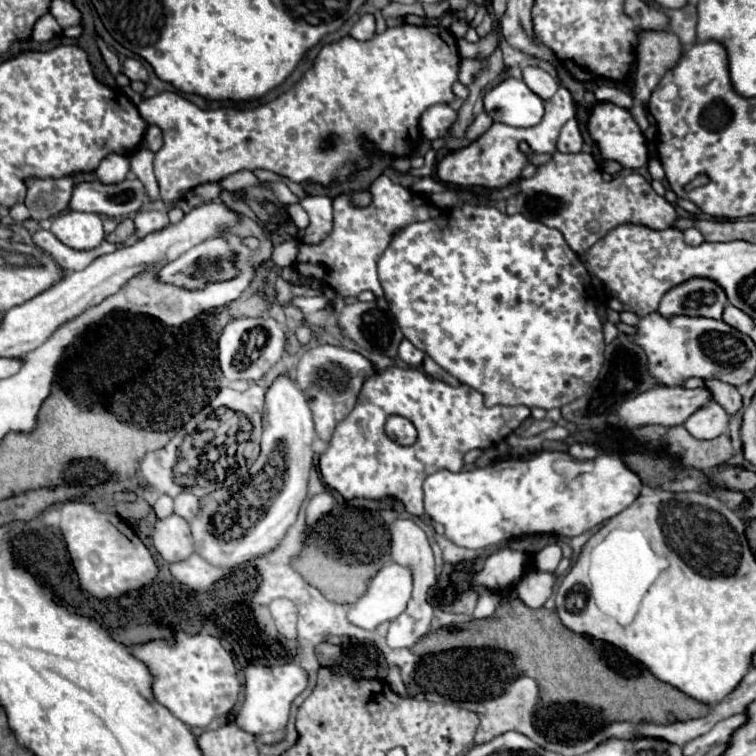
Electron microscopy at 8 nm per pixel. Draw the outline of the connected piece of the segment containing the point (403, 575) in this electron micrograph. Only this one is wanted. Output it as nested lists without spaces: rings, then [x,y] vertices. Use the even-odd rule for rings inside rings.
[[[393,562],[385,568],[381,568],[375,578],[371,578],[371,582],[367,586],[367,592],[349,608],[347,620],[351,624],[359,626],[361,630],[372,632],[377,626],[395,620],[407,608],[409,598],[411,598],[411,570]]]

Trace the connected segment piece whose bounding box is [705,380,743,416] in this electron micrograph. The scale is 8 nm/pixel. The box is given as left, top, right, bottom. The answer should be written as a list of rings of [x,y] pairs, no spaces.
[[[707,380],[705,384],[713,392],[713,400],[719,402],[727,410],[729,416],[733,416],[733,414],[739,412],[739,408],[743,406],[743,402],[741,402],[741,394],[739,394],[739,390],[735,386],[725,384],[721,380]]]

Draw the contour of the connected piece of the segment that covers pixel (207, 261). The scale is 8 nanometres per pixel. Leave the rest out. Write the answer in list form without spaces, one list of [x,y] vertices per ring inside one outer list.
[[[211,238],[201,242],[199,246],[187,250],[177,260],[169,262],[159,278],[163,282],[175,282],[187,288],[199,288],[207,282],[233,278],[233,256],[223,238]]]

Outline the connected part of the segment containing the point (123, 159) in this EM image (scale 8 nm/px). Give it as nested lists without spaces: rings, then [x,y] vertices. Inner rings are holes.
[[[109,154],[101,160],[101,164],[95,170],[95,176],[101,184],[117,184],[123,182],[129,176],[129,160],[127,156]]]

